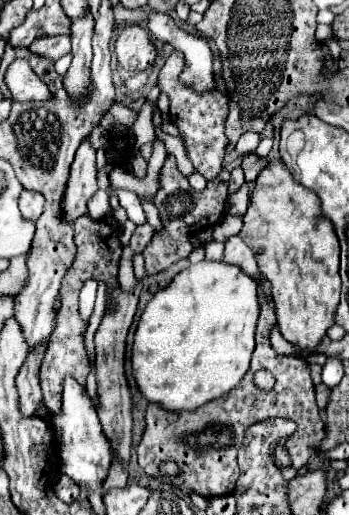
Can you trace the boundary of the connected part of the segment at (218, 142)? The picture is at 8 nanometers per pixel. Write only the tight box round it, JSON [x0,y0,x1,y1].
[158,51,228,179]

